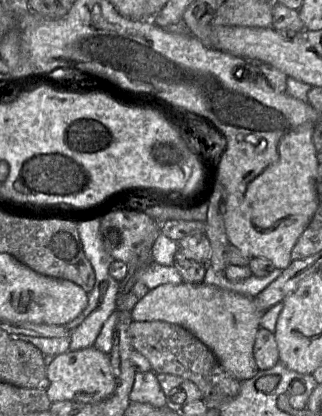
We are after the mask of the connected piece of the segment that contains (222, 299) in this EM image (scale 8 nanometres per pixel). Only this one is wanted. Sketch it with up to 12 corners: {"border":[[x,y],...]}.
{"border":[[185,282],[149,290],[133,321],[185,328],[239,381],[259,370],[254,298]]}

